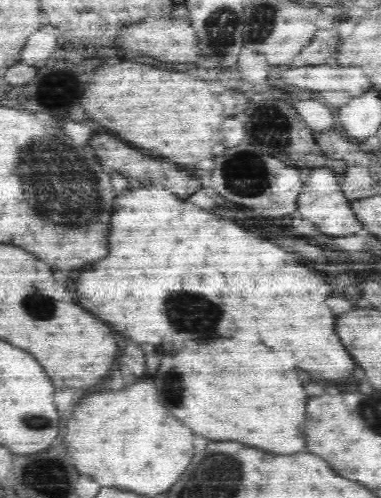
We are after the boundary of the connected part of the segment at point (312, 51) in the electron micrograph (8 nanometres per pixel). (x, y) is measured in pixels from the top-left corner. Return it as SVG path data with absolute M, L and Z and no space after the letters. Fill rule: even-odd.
M317 29L309 41L309 45L304 45L301 53L293 59L293 67L299 65L319 65L323 61L332 61L336 52L336 47L340 43L339 33L335 31L321 31ZM331 57L331 59L329 59Z

